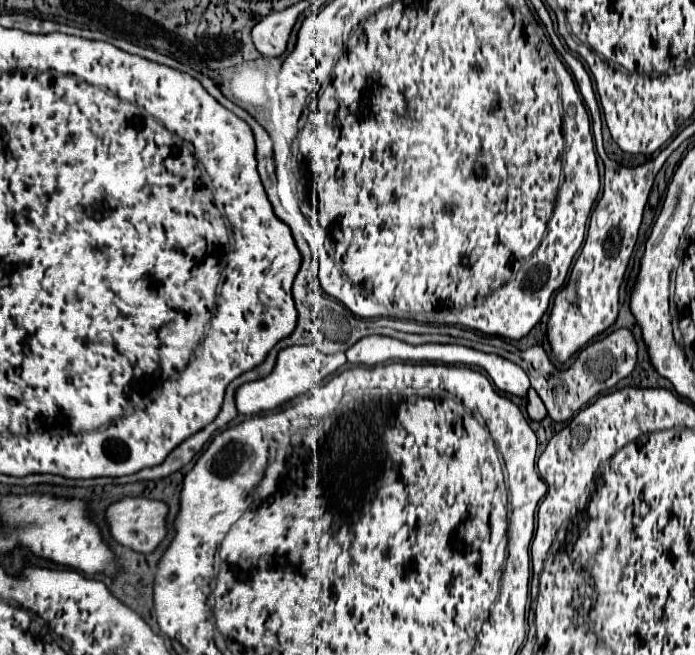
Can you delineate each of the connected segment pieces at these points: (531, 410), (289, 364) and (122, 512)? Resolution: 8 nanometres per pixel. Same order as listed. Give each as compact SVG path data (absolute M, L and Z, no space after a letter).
M533 388L527 392L527 414L531 416L531 420L543 420L547 414L541 398L537 396L537 392Z
M289 346L289 348L283 348L279 352L277 364L275 364L275 368L269 376L261 378L261 380L255 380L255 382L247 382L237 390L237 394L235 394L237 410L243 416L257 416L261 412L275 410L281 404L285 404L287 400L291 400L295 396L301 396L301 394L309 392L311 388L319 386L327 376L331 376L345 362L347 362L347 358L345 358L343 352L323 354L315 346Z
M125 496L113 504L107 506L105 510L105 520L109 526L109 532L115 542L121 546L127 546L135 552L153 552L159 542L165 538L167 528L165 528L165 516L167 516L167 504L161 500L151 500L145 496Z

